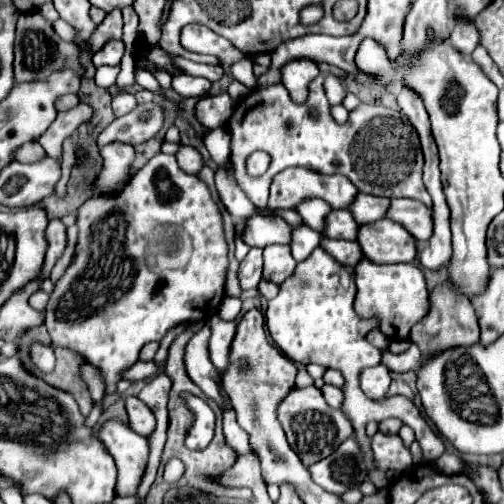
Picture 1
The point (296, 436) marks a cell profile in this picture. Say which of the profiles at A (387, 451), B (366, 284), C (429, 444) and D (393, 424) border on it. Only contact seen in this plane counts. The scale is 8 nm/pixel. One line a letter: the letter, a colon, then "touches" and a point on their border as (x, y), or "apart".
A: apart
B: apart
C: touches (349, 421)
D: apart

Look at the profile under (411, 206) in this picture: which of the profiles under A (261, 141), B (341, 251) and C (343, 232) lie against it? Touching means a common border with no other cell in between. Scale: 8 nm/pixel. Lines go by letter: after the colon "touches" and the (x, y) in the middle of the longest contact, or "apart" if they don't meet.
A: touches (413, 199)
B: apart
C: apart

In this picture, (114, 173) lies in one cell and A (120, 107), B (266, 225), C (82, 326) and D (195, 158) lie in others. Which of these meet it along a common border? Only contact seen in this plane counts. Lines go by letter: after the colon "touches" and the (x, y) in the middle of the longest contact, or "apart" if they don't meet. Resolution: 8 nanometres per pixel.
A: apart
B: apart
C: touches (115, 192)
D: apart

